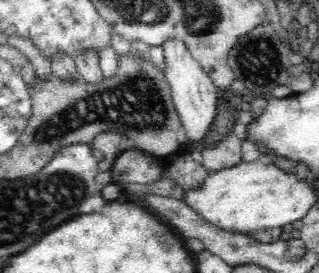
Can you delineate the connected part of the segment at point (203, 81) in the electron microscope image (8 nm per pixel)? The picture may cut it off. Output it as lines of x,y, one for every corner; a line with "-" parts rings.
168,40
164,43
164,76
168,80
171,89
172,102
178,110
181,119
181,125
186,129
186,135
190,141
202,141
217,113
218,87
213,79
198,65
198,62
191,56
183,42

